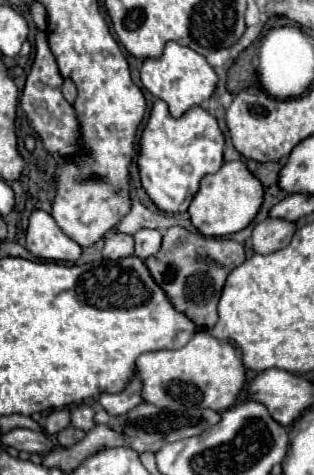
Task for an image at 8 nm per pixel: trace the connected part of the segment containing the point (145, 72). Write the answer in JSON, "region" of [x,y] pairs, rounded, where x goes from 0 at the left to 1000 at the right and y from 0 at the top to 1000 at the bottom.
{"region":[[[532,88],[513,122],[500,122],[500,126],[475,122],[455,131],[449,173],[487,202],[532,215],[551,248],[570,248],[583,236],[596,236],[615,223],[634,223],[646,211],[659,211],[685,194],[691,156],[666,139],[653,118],[640,118],[621,105],[576,97],[564,88]]]}

